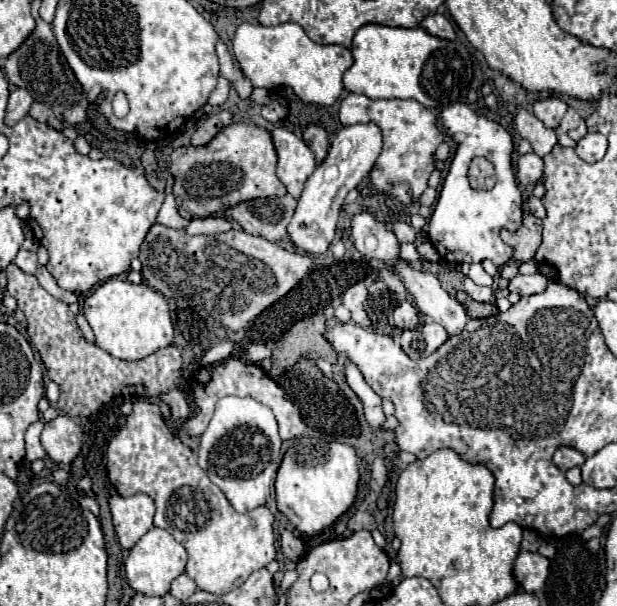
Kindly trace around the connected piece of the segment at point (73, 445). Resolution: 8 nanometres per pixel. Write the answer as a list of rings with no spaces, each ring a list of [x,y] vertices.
[[[59,415],[53,421],[45,423],[45,429],[41,433],[41,443],[47,451],[47,455],[61,465],[71,463],[79,451],[81,451],[81,443],[83,443],[83,433],[79,423],[69,417],[69,415]]]

